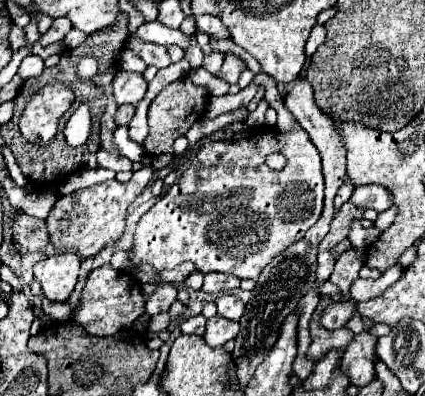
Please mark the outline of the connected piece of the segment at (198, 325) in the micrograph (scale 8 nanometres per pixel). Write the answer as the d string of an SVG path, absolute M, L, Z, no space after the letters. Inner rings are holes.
M196 315L196 317L190 317L186 321L182 321L180 325L180 331L186 333L186 335L204 335L204 327L206 327L206 319L202 315Z

